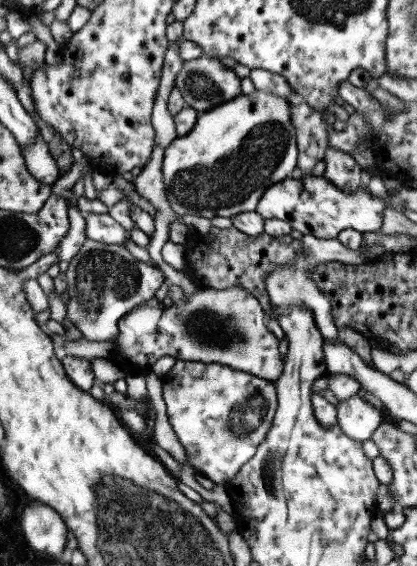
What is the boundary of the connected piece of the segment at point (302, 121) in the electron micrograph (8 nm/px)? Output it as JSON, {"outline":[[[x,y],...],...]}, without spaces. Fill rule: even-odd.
{"outline":[[[301,103],[298,106],[289,106],[289,122],[295,130],[296,167],[303,175],[311,175],[313,166],[324,158],[327,149],[327,130],[323,115],[311,106]]]}

